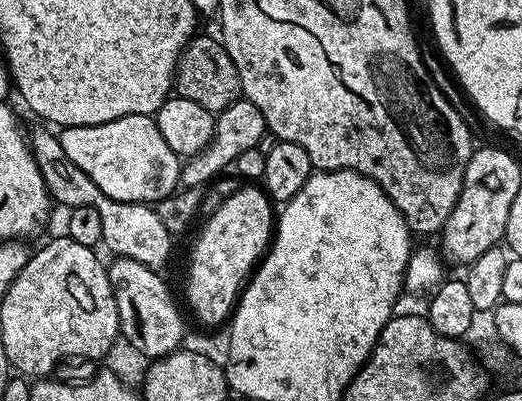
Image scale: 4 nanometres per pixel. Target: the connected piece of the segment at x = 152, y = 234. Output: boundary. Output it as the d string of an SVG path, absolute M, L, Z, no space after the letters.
M49 131L35 132L34 135L31 135L31 150L33 159L39 165L39 173L43 173L43 179L49 190L49 198L54 204L62 203L65 209L75 207L99 209L99 217L103 224L101 242L104 250L114 251L112 253L114 256L139 261L154 269L164 268L164 263L168 261L169 254L173 251L173 239L169 236L168 225L161 220L161 215L157 212L157 209L154 209L148 203L128 203L127 201L115 201L111 197L107 197L103 193L103 189L99 189L99 185L95 185L95 181L91 181L91 177L87 177L87 173L83 173L83 169L79 169L79 165L75 165L75 161L71 161L71 157L67 157L67 153L63 153L63 145L56 134L52 135Z

